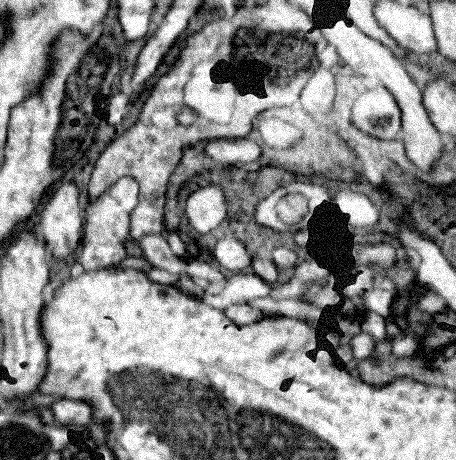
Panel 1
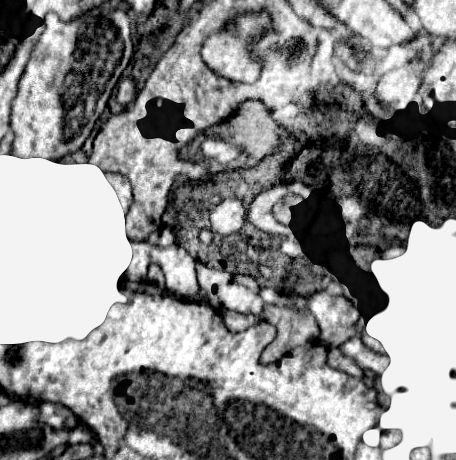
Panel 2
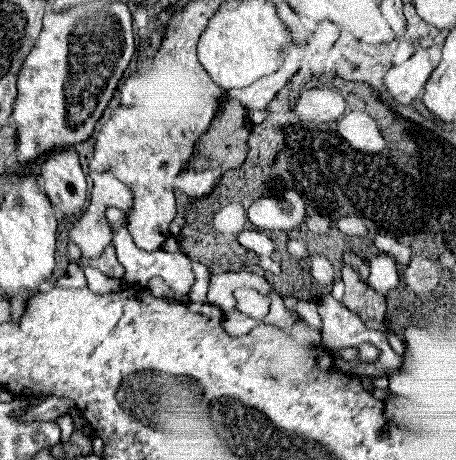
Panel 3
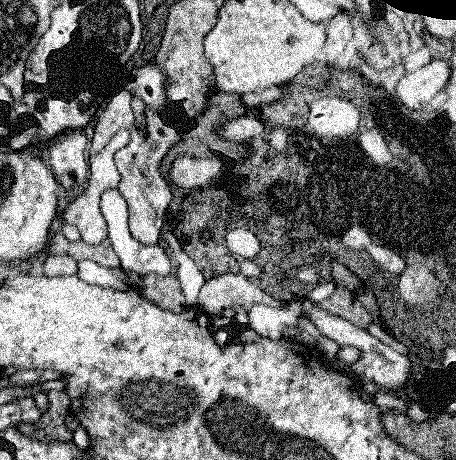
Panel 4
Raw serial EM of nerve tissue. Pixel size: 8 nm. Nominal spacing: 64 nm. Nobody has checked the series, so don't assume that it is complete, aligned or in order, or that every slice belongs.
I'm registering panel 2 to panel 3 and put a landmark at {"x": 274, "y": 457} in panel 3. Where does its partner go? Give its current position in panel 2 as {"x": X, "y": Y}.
{"x": 283, "y": 451}

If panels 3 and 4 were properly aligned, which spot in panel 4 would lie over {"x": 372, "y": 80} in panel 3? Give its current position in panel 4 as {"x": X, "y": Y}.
{"x": 381, "y": 93}

